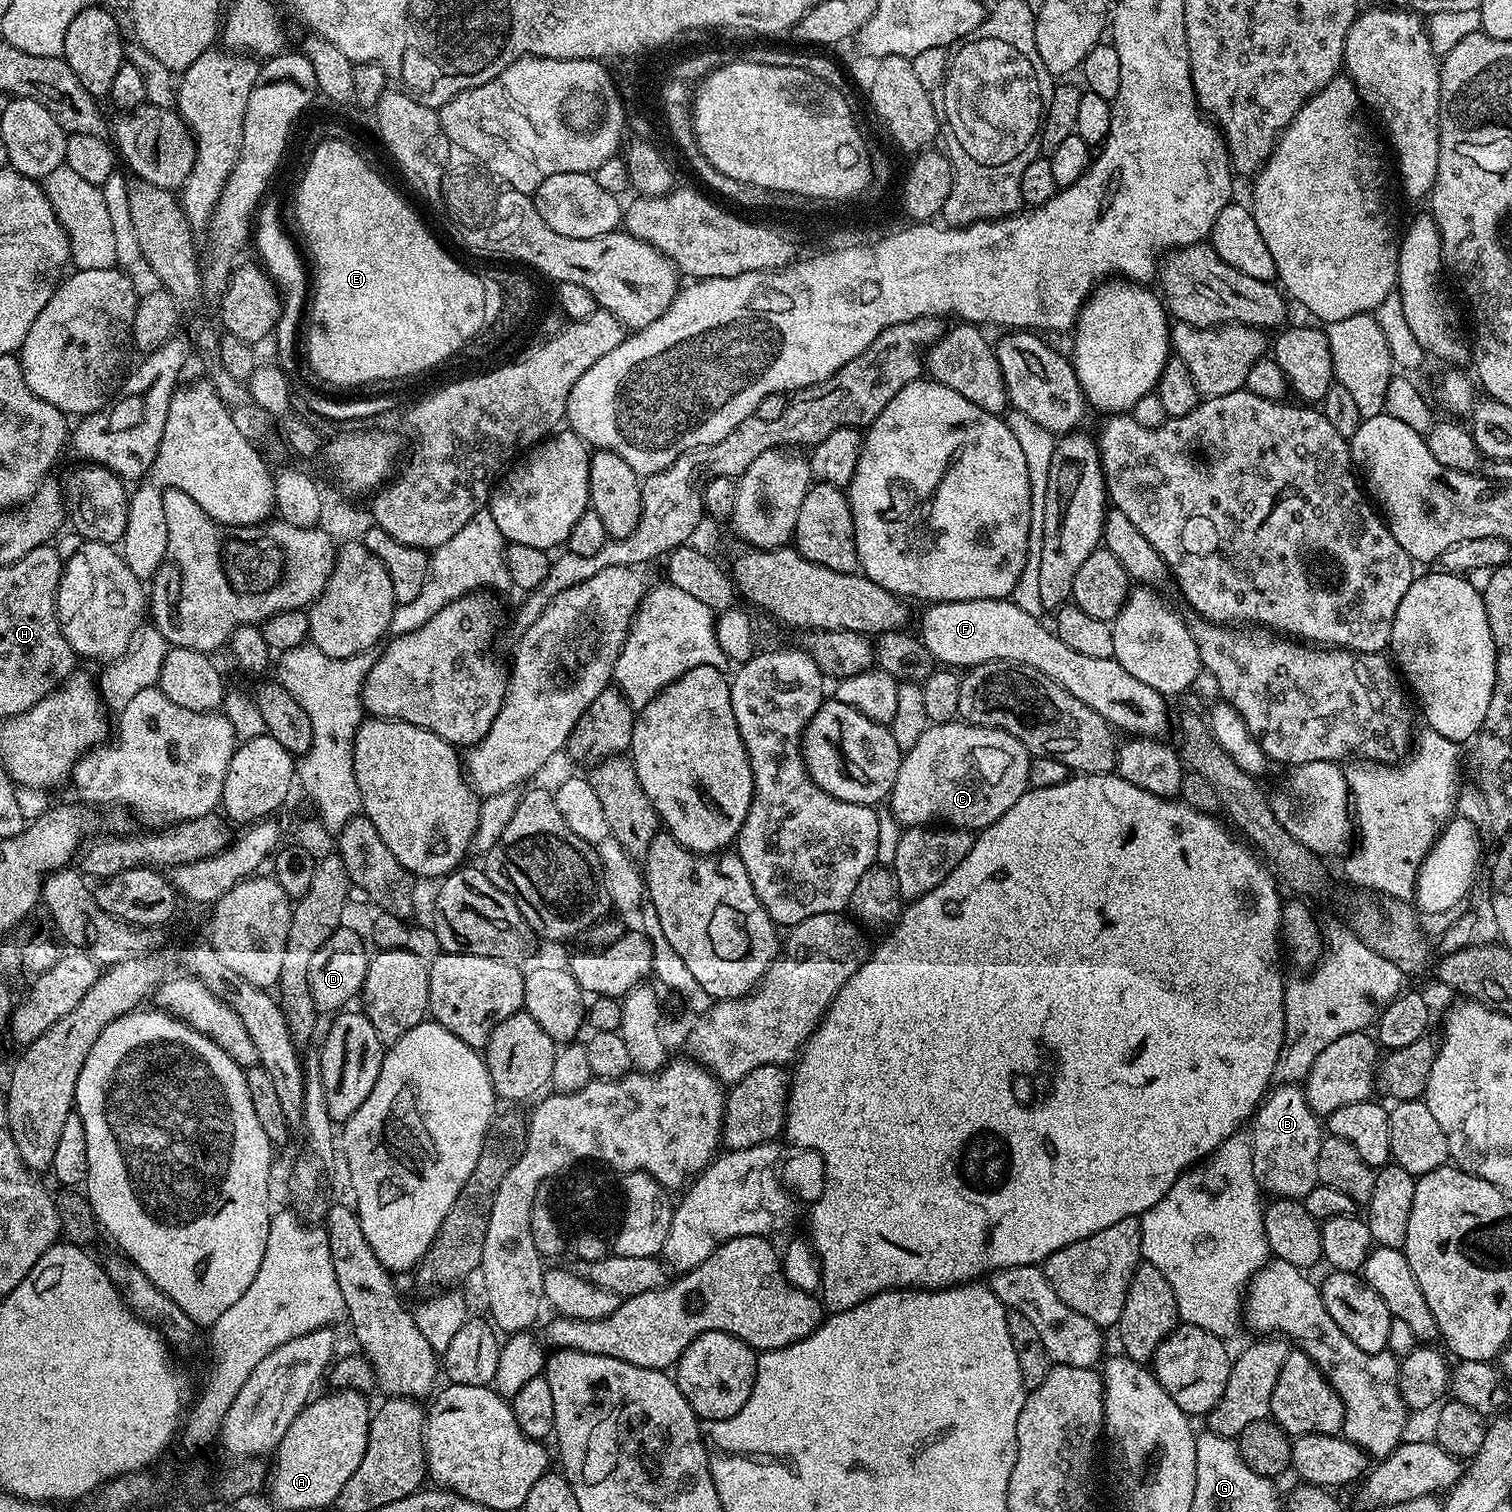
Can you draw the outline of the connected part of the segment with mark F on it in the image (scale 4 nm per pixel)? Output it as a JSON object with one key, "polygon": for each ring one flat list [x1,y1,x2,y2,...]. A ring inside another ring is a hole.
{"polygon":[[1011,599,1002,600,963,600,962,602,942,602,941,604,929,603,928,608,920,616,920,629,918,635,920,641,930,650,933,661,951,666,953,669,971,670,978,664,1005,660,1011,664,1025,664,1058,682,1078,702,1086,702,1090,710,1094,710,1113,729,1128,732,1132,736,1163,737,1168,728,1168,704,1169,701,1154,686,1146,686,1146,682,1138,682,1134,674,1126,674,1126,670,1114,658,1090,658,1087,654,1078,654,1078,650,1070,650,1058,638,1051,627,1043,623,1043,619,1026,614]]}

